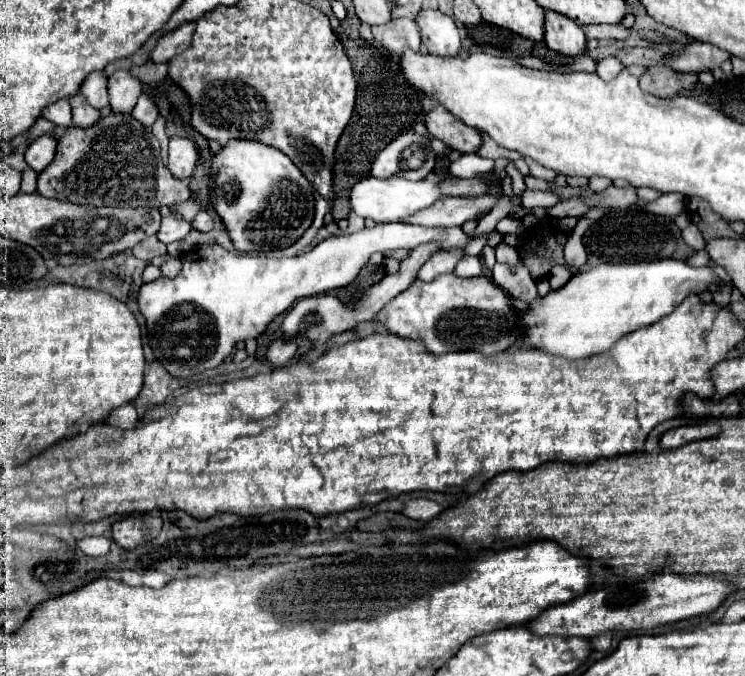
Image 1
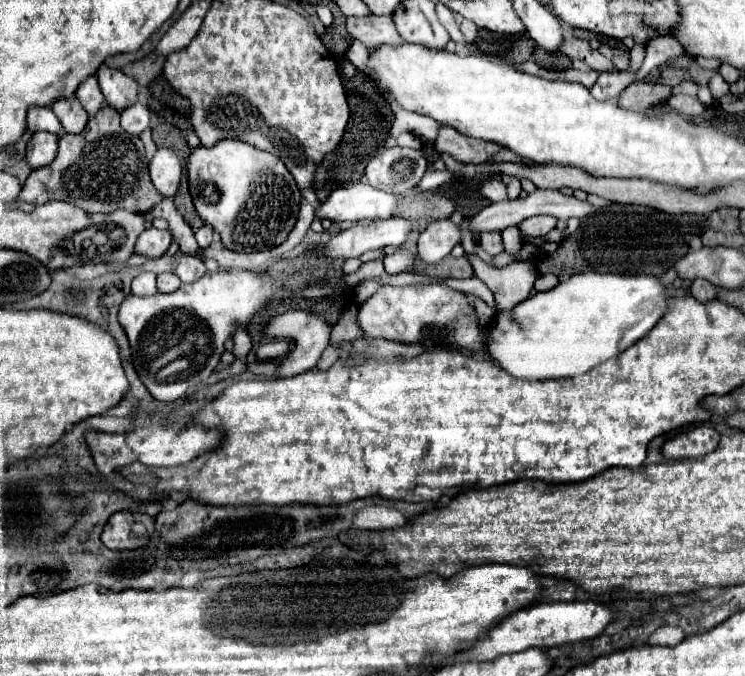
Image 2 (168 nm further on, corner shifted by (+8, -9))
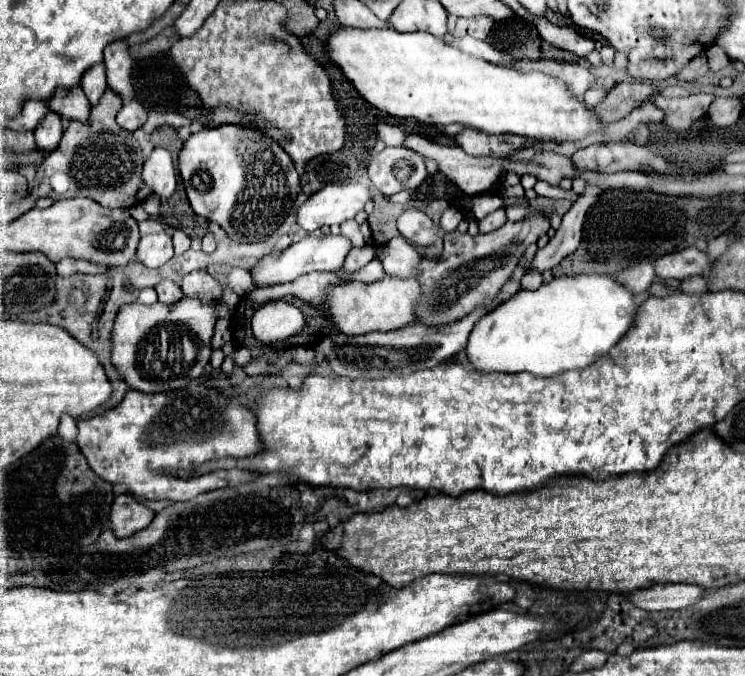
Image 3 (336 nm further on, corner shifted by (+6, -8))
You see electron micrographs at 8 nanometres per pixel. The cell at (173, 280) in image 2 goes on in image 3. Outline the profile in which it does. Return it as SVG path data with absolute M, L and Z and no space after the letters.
M161 280L157 286L155 286L157 294L159 294L159 302L163 304L175 304L179 298L183 298L183 292L181 292L181 286L173 280Z

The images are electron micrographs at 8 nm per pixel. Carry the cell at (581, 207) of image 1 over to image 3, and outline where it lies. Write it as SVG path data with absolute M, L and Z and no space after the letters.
M531 212L521 222L507 222L499 230L491 234L479 234L477 238L449 232L443 242L441 258L423 260L421 264L419 280L423 282L423 302L419 302L419 322L427 322L429 326L455 322L463 318L463 314L469 314L475 306L491 302L499 294L501 286L509 280L525 248L545 236L549 228L551 224L545 214Z

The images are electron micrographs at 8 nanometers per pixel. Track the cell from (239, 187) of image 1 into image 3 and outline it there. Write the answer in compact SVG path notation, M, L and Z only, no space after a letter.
M233 124L205 128L197 134L191 134L179 152L179 172L195 214L217 222L233 242L261 242L269 238L283 224L295 206L297 194L301 192L299 176L287 152L265 134Z

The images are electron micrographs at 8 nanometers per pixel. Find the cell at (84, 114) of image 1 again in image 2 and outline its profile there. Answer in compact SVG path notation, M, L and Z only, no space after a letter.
M69 97L69 99L57 99L51 105L53 113L57 115L57 119L63 125L65 133L81 133L89 121L87 111L81 107L77 97Z

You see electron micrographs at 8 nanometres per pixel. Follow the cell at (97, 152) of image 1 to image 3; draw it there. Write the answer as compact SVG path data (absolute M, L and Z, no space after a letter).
M107 90L99 104L91 108L87 122L69 122L59 148L45 156L37 170L35 186L31 192L15 202L15 218L27 212L37 198L91 198L105 208L131 208L141 204L139 192L145 188L141 178L143 152L131 132L117 126L115 116L123 102L119 94Z

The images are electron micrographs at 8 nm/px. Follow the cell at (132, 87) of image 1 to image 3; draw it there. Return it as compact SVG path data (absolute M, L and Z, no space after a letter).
M115 42L105 50L105 68L107 68L107 86L121 98L133 98L133 78L131 78L131 58L125 42Z

